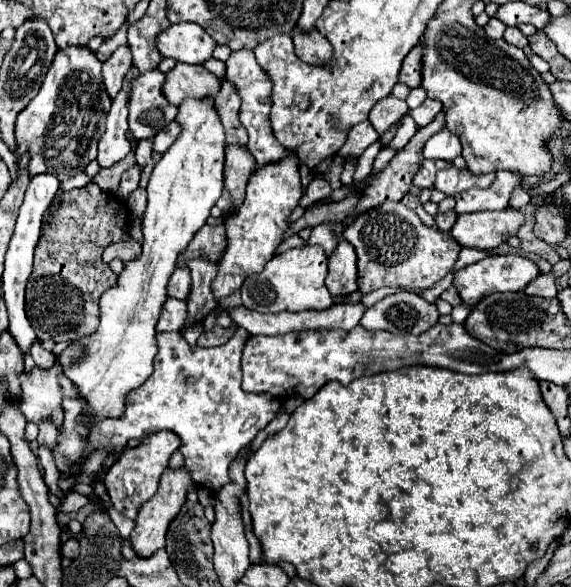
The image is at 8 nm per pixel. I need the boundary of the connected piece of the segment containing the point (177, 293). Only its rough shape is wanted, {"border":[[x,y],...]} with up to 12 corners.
{"border":[[175,269],[169,297],[187,299],[191,287],[189,269]]}

